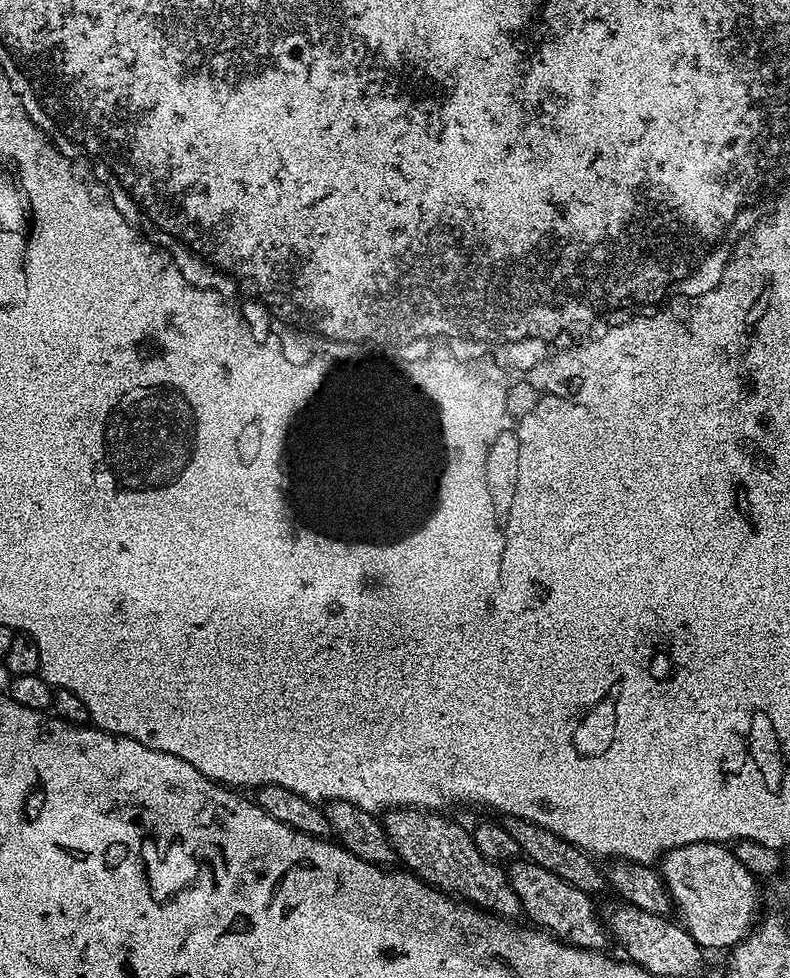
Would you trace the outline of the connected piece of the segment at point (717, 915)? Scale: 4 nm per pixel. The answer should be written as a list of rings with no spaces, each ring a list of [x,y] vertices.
[[[687,844],[667,852],[659,861],[658,871],[672,896],[679,923],[684,925],[701,949],[731,950],[748,937],[757,923],[762,908],[762,896],[760,900],[760,892],[756,889],[757,877],[738,862],[731,847]]]

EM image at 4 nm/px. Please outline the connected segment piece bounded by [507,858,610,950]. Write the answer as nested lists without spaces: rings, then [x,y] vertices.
[[[527,858],[517,859],[507,873],[514,894],[518,894],[521,913],[525,917],[528,915],[537,929],[571,944],[573,948],[600,950],[605,947],[604,943],[609,943],[610,937],[598,912],[596,916],[593,897],[589,893],[578,890],[578,886],[570,886],[570,882],[562,882],[558,874],[542,870],[542,866]]]

